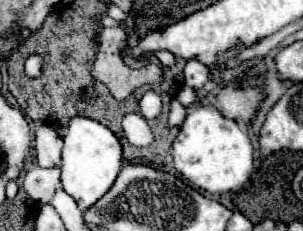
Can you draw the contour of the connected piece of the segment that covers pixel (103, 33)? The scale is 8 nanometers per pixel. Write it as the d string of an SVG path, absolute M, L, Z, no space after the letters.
M116 25L112 29L98 31L98 35L96 35L98 51L96 51L96 61L94 61L94 69L92 69L94 79L102 81L110 89L110 93L116 101L124 101L138 87L160 83L162 69L158 65L144 65L144 67L132 69L132 67L124 65L118 49L114 49L110 53L110 31L124 31L124 29L120 25Z

